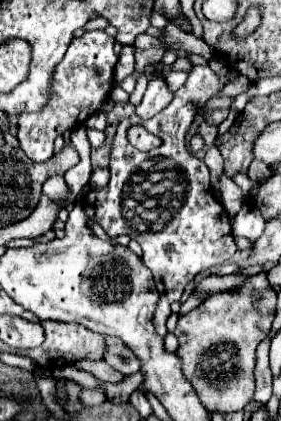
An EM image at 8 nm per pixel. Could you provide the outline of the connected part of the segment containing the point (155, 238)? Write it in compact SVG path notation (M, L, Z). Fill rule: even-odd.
M193 64L191 70L187 70L187 82L175 92L173 102L165 110L161 110L157 116L153 116L149 120L141 120L137 116L129 116L129 118L121 120L117 126L113 150L111 150L111 164L109 164L111 180L105 188L91 190L85 196L87 216L93 222L97 222L109 236L127 234L129 238L133 238L141 244L141 248L143 248L141 258L143 258L145 266L153 272L155 284L161 286L161 298L169 298L169 294L183 294L185 286L199 272L225 264L237 252L237 246L231 236L229 216L225 214L217 194L211 188L209 170L203 160L197 160L189 154L187 142L185 142L185 132L187 132L189 124L193 122L199 104L205 104L215 97L227 82L231 82L235 78L237 78L237 72L229 70L229 74L225 78L221 78L221 82L219 82L219 78L211 72L211 68L207 64ZM135 124L145 126L151 134L161 138L161 146L153 148L149 152L135 152L135 146L131 146L127 140L127 130Z

